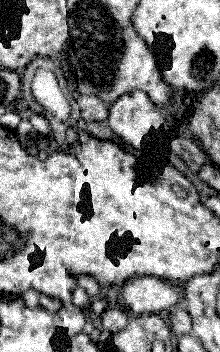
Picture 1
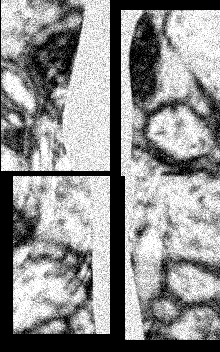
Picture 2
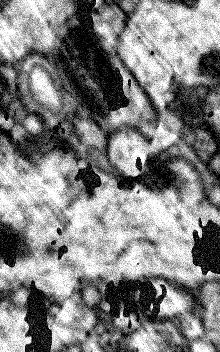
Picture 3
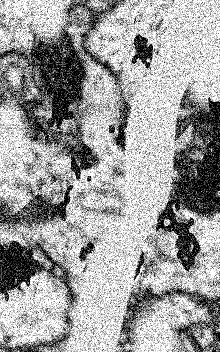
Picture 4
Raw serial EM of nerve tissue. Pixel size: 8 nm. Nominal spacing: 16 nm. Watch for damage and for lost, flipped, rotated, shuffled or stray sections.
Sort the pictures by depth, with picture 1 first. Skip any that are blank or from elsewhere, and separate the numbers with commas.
1, 2, 3, 4

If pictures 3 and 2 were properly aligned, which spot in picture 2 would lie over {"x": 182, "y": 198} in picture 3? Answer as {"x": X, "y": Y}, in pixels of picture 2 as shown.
{"x": 208, "y": 183}

